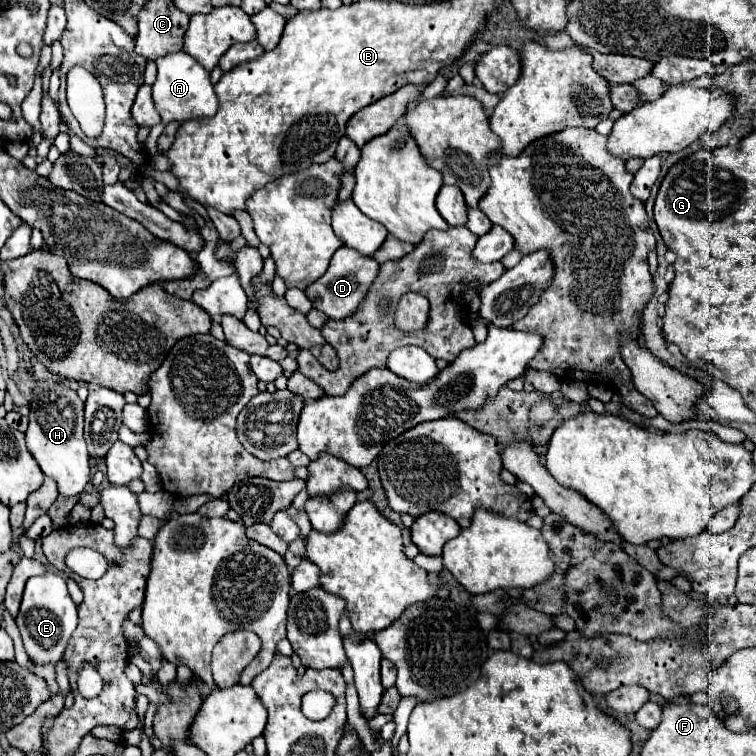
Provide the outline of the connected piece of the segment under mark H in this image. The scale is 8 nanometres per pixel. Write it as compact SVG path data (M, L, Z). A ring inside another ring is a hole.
M50 374L50 378L34 380L26 444L30 454L42 468L42 472L58 482L58 492L62 496L78 496L90 482L90 464L88 464L90 456L86 450L86 442L82 438L84 402L78 398L76 390L70 388L64 380L62 382L54 380L60 378Z

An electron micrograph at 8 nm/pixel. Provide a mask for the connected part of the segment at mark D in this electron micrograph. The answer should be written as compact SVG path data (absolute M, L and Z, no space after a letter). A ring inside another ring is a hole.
M342 246L332 256L326 274L320 276L316 282L312 282L304 290L304 294L308 296L312 306L322 310L328 318L342 320L342 318L350 316L358 308L358 304L364 300L370 284L374 282L374 278L378 274L378 268L380 268L380 264L374 258L364 256L364 254L360 254L360 252L356 252L356 250L348 248L348 246Z

